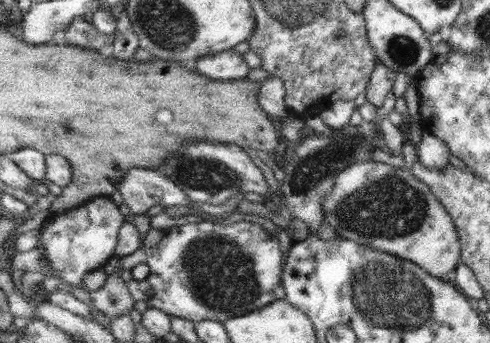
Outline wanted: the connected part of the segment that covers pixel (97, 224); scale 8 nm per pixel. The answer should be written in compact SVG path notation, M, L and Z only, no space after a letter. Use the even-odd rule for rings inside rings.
M108 196L90 199L88 203L68 209L64 213L50 213L40 228L40 238L36 248L44 248L46 260L54 275L44 273L44 277L55 276L66 283L84 288L84 276L92 270L103 269L113 257L118 245L118 235L126 217L119 205Z

